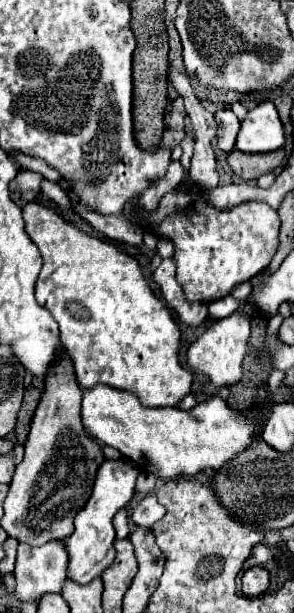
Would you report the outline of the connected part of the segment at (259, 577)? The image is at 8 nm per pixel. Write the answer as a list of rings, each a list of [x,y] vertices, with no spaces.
[[[253,566],[243,574],[243,594],[263,594],[269,586],[269,572],[265,566]]]

